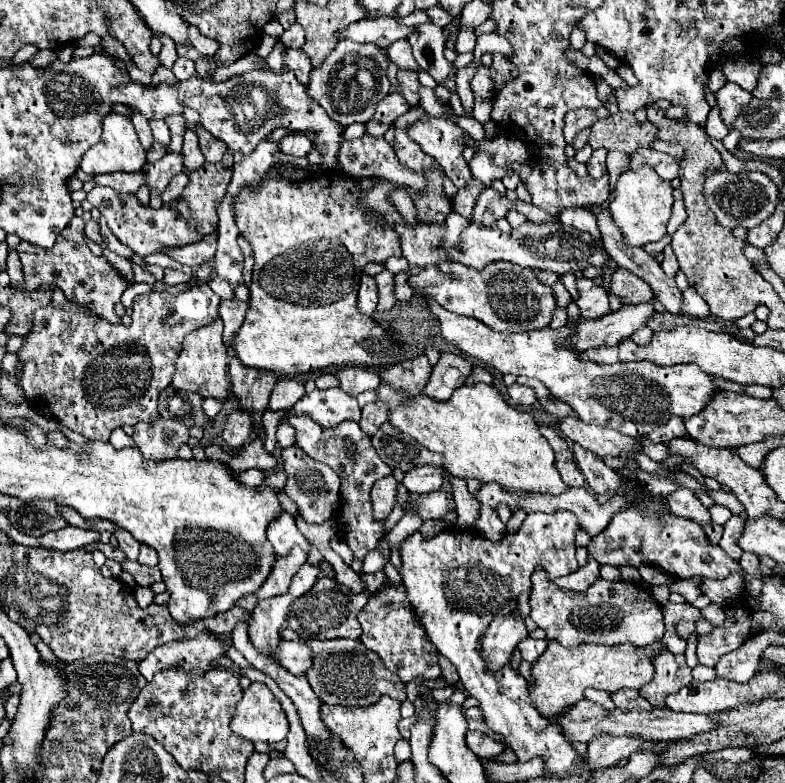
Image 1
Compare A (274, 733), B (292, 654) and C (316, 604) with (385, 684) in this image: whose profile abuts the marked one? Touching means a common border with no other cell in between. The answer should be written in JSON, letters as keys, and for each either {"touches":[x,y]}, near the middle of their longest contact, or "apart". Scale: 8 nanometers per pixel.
{"A":"apart","B":{"touches":[311,656]},"C":{"touches":[332,639]}}

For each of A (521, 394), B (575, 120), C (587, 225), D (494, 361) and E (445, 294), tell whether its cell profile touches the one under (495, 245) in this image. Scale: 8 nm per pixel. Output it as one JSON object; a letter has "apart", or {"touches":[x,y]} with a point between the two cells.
{"A":"apart","B":"apart","C":{"touches":[581,231]},"D":"apart","E":{"touches":[491,263]}}

